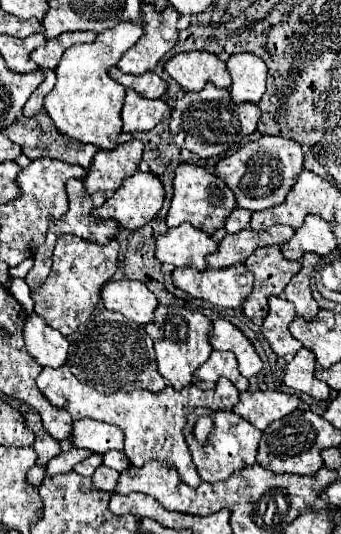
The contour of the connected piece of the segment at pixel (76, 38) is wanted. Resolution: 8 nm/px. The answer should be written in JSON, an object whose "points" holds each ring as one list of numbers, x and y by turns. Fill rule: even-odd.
{"points":[[73,31,73,33,63,33,55,39,49,39,43,47,39,47,37,51,31,53,31,59,39,65,39,67,49,67,49,69,55,69,63,51,71,45,77,45,77,43,93,43,95,39,95,33,91,31]]}

